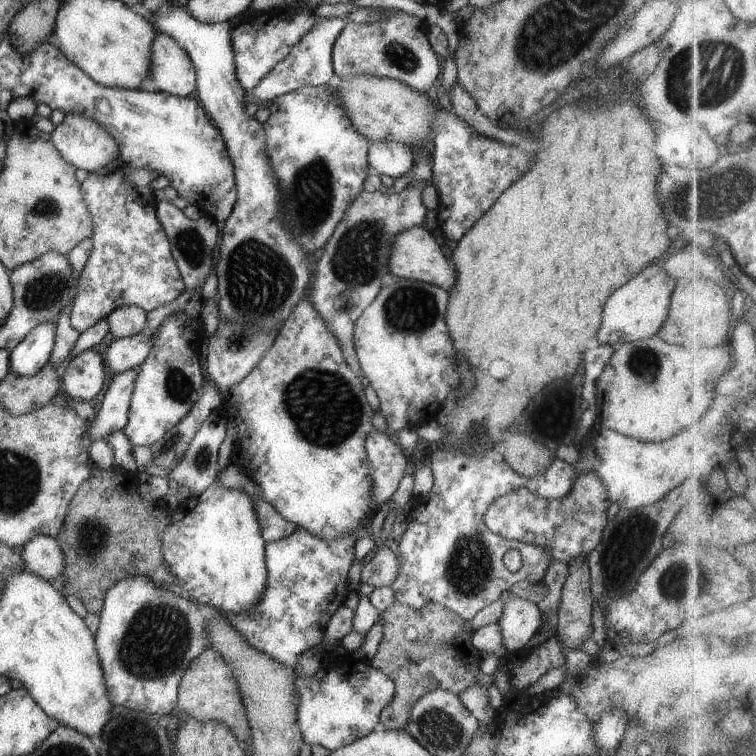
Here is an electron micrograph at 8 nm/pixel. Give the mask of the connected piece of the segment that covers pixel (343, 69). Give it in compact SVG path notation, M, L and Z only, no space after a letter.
M388 9L386 20L350 23L335 38L332 50L333 70L337 78L350 74L398 80L424 94L441 78L440 58L426 35L426 24L416 16Z

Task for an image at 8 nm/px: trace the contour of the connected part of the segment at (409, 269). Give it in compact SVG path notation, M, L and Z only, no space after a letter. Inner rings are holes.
M412 226L400 232L392 244L392 254L388 258L389 274L410 281L428 283L449 290L456 284L456 272L444 257L433 232L421 226Z

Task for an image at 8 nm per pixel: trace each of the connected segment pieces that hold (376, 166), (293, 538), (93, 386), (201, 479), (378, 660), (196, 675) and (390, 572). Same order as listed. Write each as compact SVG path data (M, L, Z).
M369 141L367 158L373 172L393 179L404 176L414 166L410 147L393 141Z
M297 527L290 536L272 541L265 547L265 566L267 569L266 594L256 604L256 608L240 614L225 616L232 627L246 640L250 647L270 656L271 659L285 666L295 668L298 658L306 650L321 645L325 630L324 623L328 617L345 605L350 594L348 573L354 564L354 536L344 536L334 542L328 542L310 534L304 528Z
M86 350L70 359L62 374L60 393L72 402L89 402L98 396L106 382L106 364L100 352Z
M215 409L204 424L198 428L198 432L194 434L194 438L192 438L192 442L184 452L184 457L179 464L168 474L169 479L175 480L179 486L190 488L192 499L196 499L200 494L204 493L204 490L217 482L218 454L220 446L226 437L228 423L224 410Z
M428 602L420 610L395 603L380 614L378 622L382 624L384 636L378 646L378 652L371 660L371 666L388 676L395 685L393 700L380 714L381 722L386 729L405 730L414 704L431 691L441 689L459 696L466 688L477 683L476 676L481 668L483 655L471 644L472 628L468 628L466 621L458 614L434 602Z
M212 648L203 651L188 668L179 685L179 698L176 712L182 718L195 719L201 723L217 721L226 724L232 733L251 738L251 729L247 720L239 687L232 670L226 665L223 657Z
M392 543L388 544L379 549L362 568L361 584L368 584L375 589L390 587L398 577L400 567L398 553Z

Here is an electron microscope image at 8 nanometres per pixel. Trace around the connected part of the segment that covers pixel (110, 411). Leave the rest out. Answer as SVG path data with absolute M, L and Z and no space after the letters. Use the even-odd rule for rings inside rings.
M138 369L120 372L108 384L100 410L94 420L89 422L88 436L90 444L96 440L104 440L112 432L122 431L128 423L130 402L134 392L134 382L138 376Z

